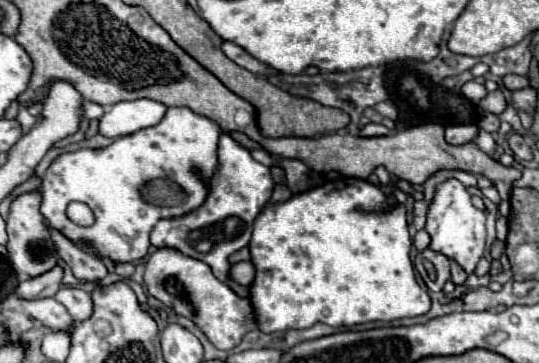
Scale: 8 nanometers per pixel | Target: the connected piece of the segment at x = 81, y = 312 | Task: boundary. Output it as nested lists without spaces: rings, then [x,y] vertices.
[[[62,286],[62,290],[58,290],[58,294],[54,294],[54,298],[66,306],[66,310],[70,312],[70,316],[74,318],[74,322],[82,322],[92,314],[92,300],[90,294],[80,290],[80,288],[70,288],[70,286]]]

